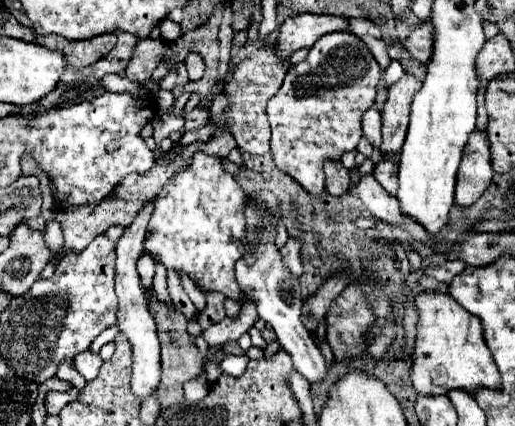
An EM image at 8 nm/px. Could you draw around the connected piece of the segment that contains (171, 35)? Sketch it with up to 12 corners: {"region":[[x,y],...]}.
{"region":[[164,19],[164,41],[182,37],[180,23]]}

